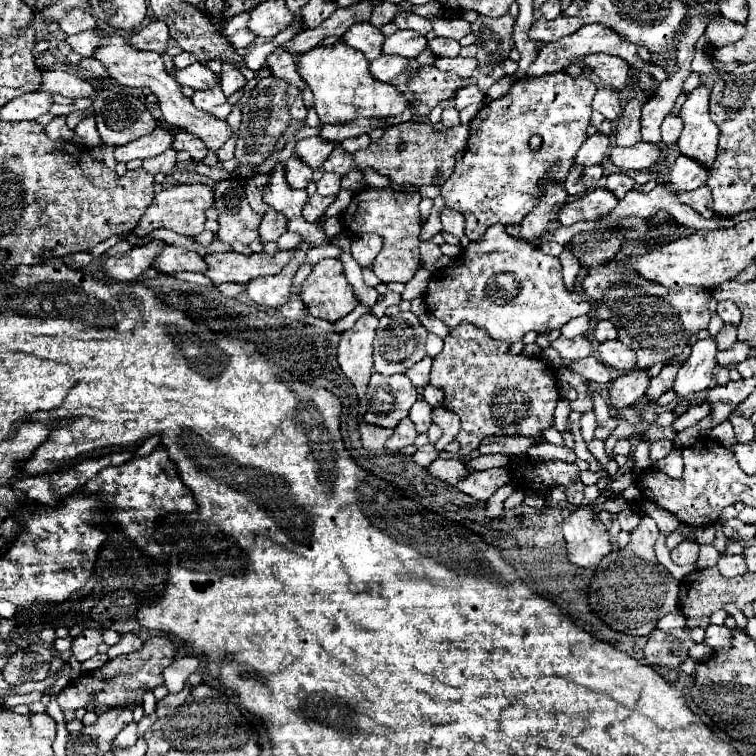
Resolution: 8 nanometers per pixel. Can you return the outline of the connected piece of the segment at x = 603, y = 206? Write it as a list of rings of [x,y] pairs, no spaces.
[[[596,188],[594,192],[588,192],[580,198],[566,202],[558,210],[556,218],[562,226],[572,226],[574,222],[580,222],[580,220],[602,218],[602,216],[610,214],[616,204],[618,204],[618,200],[614,198],[614,194],[610,194],[610,190]]]

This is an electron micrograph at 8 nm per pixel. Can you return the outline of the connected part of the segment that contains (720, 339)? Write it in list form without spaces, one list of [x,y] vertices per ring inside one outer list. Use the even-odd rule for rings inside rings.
[[[724,324],[724,328],[718,332],[716,340],[716,348],[718,350],[726,350],[730,346],[734,346],[736,342],[736,324]]]

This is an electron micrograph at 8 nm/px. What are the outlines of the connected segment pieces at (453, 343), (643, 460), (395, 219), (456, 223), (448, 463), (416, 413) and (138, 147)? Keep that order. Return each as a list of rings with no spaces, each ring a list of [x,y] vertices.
[[[460,324],[458,328],[448,330],[448,336],[444,338],[444,348],[438,356],[434,356],[432,372],[430,372],[430,384],[444,390],[444,408],[458,414],[462,426],[458,436],[454,438],[460,444],[462,456],[478,450],[482,440],[486,436],[532,436],[542,440],[542,430],[550,428],[554,424],[554,408],[560,400],[558,386],[556,386],[556,374],[554,368],[544,362],[542,358],[526,358],[522,354],[508,354],[510,344],[498,342],[488,336],[486,330],[472,326],[472,324]]]
[[[640,442],[638,446],[636,446],[636,450],[634,450],[634,456],[636,456],[636,468],[638,470],[642,470],[642,468],[649,468],[651,466],[651,461],[648,460],[648,446],[644,444],[644,442]]]
[[[368,188],[364,190],[366,200],[352,200],[352,204],[342,212],[344,228],[352,236],[360,234],[380,234],[384,238],[384,248],[376,256],[372,270],[382,282],[408,282],[420,268],[418,262],[418,234],[420,234],[420,220],[418,220],[418,192],[396,192],[390,188]]]
[[[444,208],[442,214],[440,214],[440,222],[442,222],[442,226],[444,226],[446,232],[450,232],[450,234],[454,234],[458,238],[464,236],[464,218],[456,210]]]
[[[436,458],[426,468],[426,472],[430,476],[434,476],[434,478],[444,480],[450,486],[456,486],[466,476],[466,468],[464,468],[464,462],[462,460],[444,460],[444,458]]]
[[[416,400],[414,406],[410,408],[410,420],[414,422],[418,434],[426,434],[430,424],[432,424],[432,408],[430,408],[430,404],[424,402],[424,400]]]
[[[158,128],[152,134],[148,134],[146,138],[138,138],[126,146],[114,148],[114,158],[116,158],[116,162],[130,162],[134,158],[140,158],[140,160],[154,158],[154,156],[162,154],[166,148],[170,148],[172,140],[174,140],[174,136],[170,134],[168,128]]]

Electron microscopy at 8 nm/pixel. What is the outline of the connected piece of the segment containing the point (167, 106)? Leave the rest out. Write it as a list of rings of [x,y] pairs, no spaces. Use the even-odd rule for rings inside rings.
[[[110,32],[108,36],[102,36],[100,38],[98,48],[94,50],[94,58],[100,60],[104,64],[104,68],[106,68],[106,72],[110,74],[110,78],[118,80],[120,84],[130,86],[130,88],[148,86],[156,94],[156,98],[158,98],[158,106],[162,110],[162,116],[164,116],[166,124],[196,134],[206,144],[206,148],[210,152],[216,152],[232,136],[232,128],[228,126],[228,122],[214,118],[214,116],[210,116],[204,110],[198,110],[192,104],[190,98],[182,96],[182,86],[172,76],[168,76],[160,54],[146,52],[146,50],[138,50],[138,48],[130,46],[130,40],[126,36],[118,34],[118,32]]]

